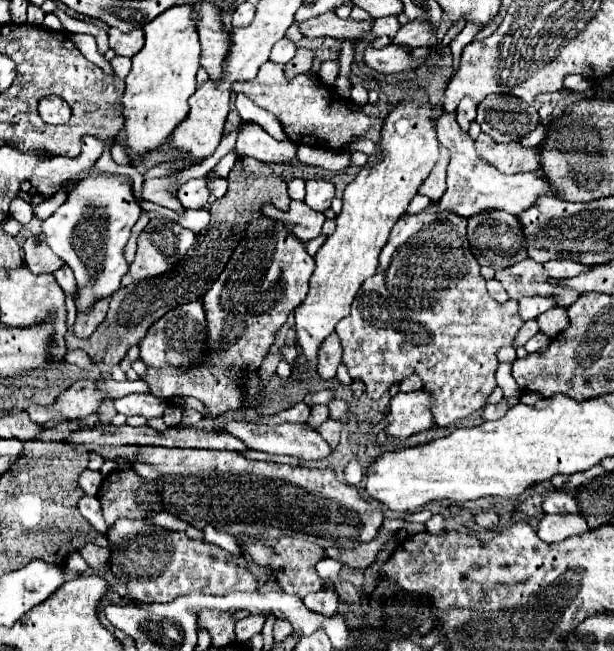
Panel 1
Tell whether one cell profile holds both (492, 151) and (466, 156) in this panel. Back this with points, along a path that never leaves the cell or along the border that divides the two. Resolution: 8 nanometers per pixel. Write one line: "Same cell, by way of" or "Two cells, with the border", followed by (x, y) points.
Two cells, with the border (475, 141), (475, 147), (478, 151), (478, 154), (484, 160), (487, 160), (491, 165), (494, 165), (500, 172), (509, 175), (522, 172), (540, 172)

